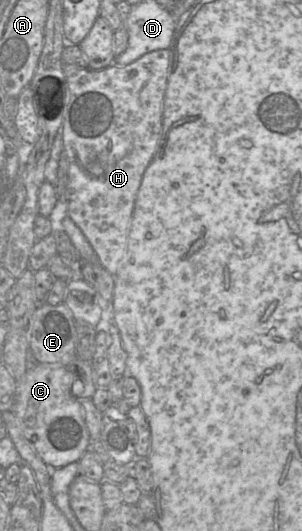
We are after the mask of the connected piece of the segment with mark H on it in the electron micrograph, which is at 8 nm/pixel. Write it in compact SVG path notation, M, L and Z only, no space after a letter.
M171 48L144 54L136 61L101 70L63 62L67 105L61 128L68 158L68 216L91 244L100 264L112 275L122 266L139 187L162 136Z

